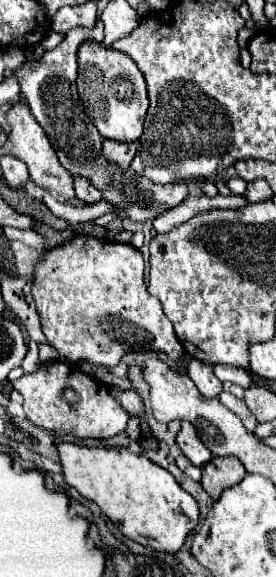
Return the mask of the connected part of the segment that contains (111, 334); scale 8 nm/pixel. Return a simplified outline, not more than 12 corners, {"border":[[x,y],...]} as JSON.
{"border":[[91,235],[49,249],[33,299],[65,363],[187,365],[145,262]]}

